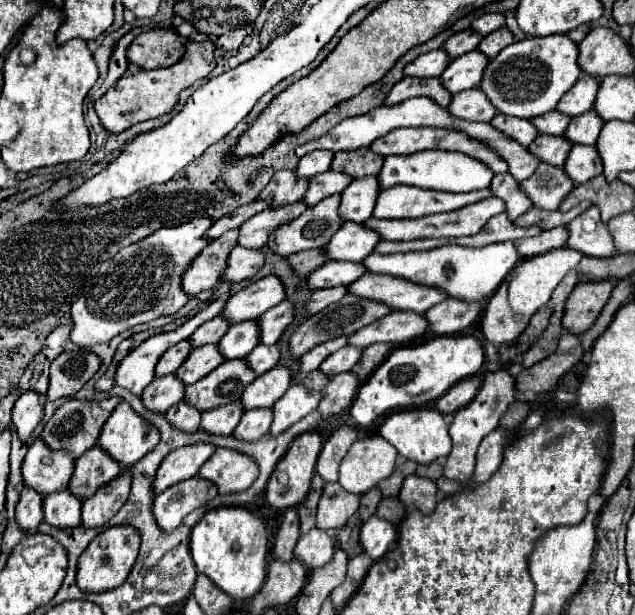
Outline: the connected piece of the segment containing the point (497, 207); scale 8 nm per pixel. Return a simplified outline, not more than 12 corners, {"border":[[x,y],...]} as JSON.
{"border":[[488,197],[420,219],[368,219],[384,241],[464,237],[504,211]]}

